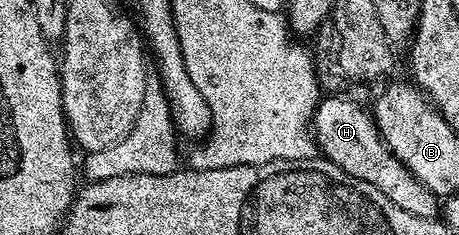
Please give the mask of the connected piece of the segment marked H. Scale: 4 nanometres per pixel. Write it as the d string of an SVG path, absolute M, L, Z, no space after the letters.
M327 96L317 105L316 112L313 113L312 132L317 139L318 151L329 161L335 163L343 172L379 188L395 208L403 208L403 212L411 212L411 216L420 218L437 218L439 214L439 196L413 175L413 173L402 164L396 156L389 150L389 145L385 143L385 138L381 134L381 129L377 127L377 119L373 117L368 109L365 110L357 102L352 102L349 96Z

